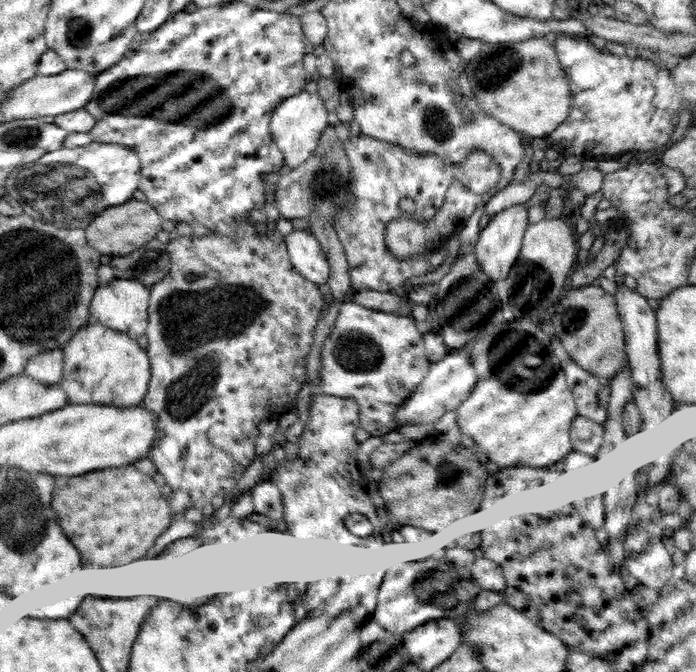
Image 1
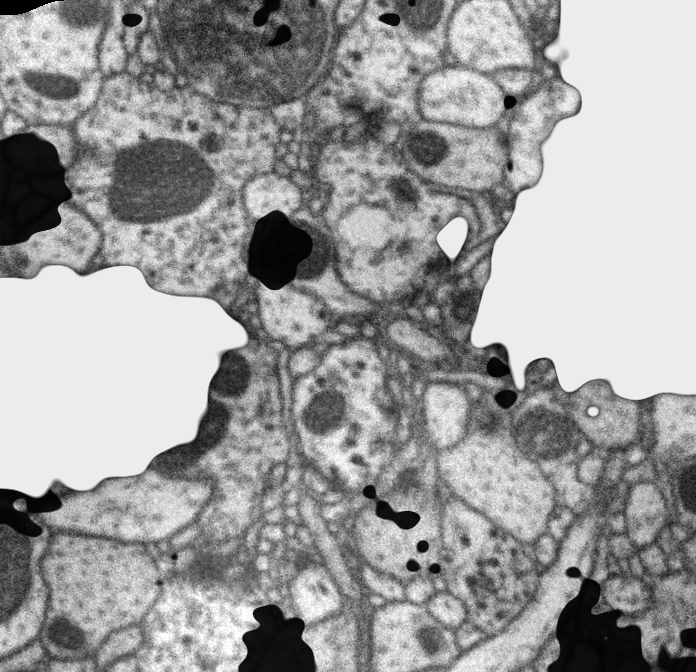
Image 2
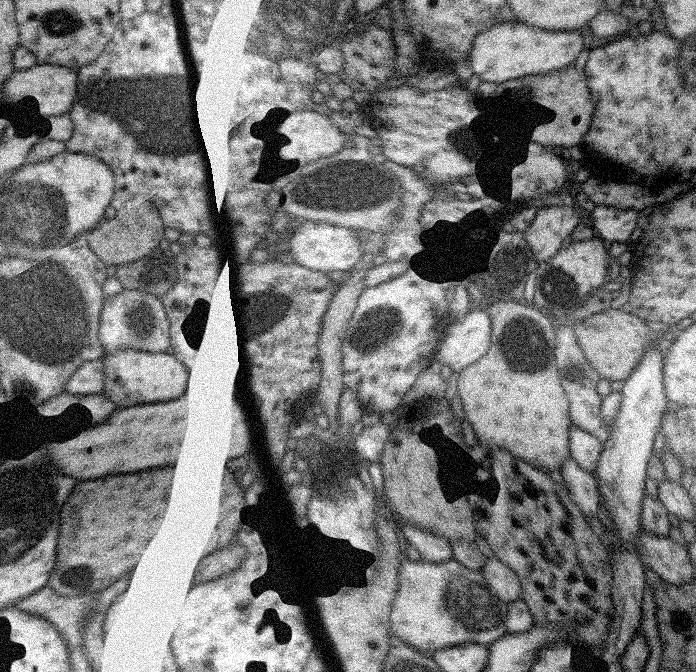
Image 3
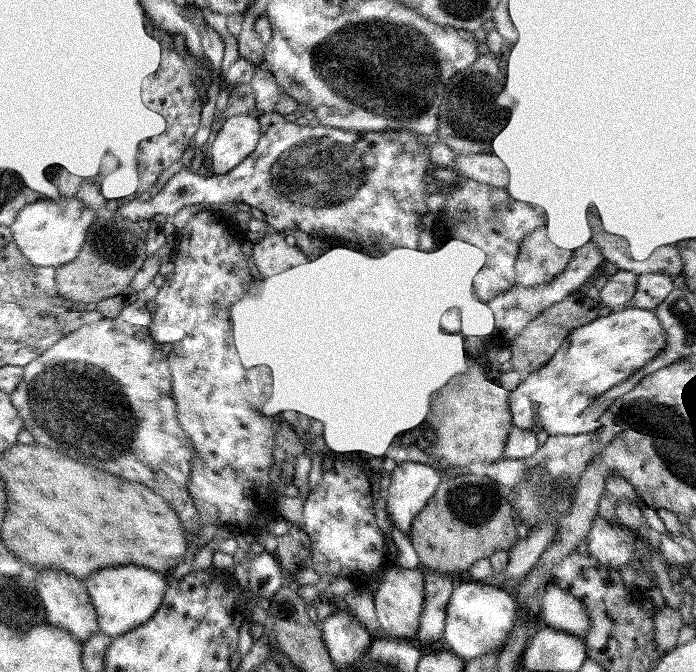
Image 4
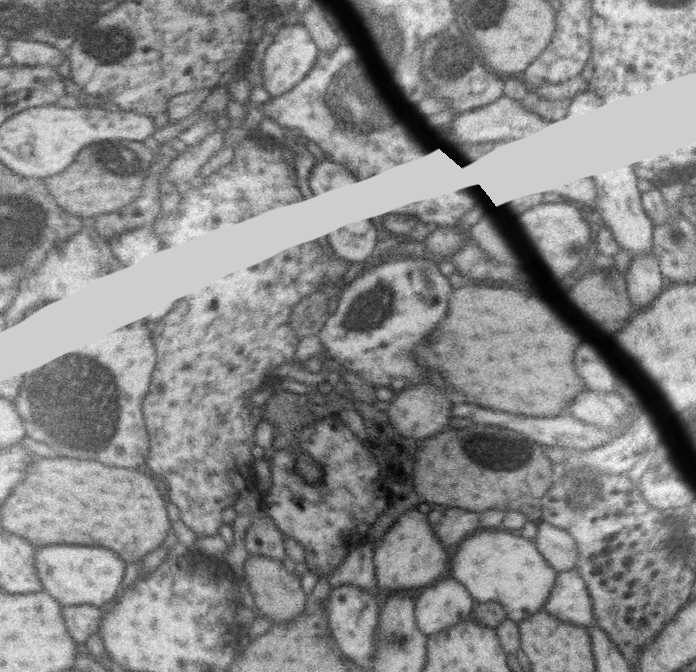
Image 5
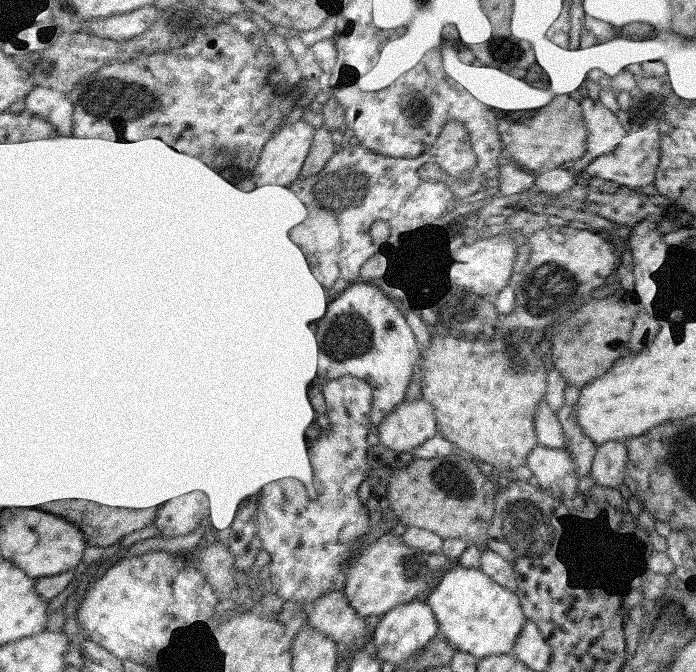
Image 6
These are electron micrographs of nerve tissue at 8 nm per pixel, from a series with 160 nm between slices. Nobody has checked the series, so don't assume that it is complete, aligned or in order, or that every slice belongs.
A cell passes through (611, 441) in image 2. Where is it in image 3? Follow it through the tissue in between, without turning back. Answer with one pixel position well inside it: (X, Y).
(613, 338)

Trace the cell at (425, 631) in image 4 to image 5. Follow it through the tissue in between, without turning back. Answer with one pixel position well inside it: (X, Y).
(452, 524)

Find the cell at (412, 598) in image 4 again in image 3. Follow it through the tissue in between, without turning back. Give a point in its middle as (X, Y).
(437, 607)

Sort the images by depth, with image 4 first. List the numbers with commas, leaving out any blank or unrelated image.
4, 5, 6, 1, 3, 2

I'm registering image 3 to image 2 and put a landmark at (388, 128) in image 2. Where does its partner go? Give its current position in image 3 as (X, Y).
(455, 93)

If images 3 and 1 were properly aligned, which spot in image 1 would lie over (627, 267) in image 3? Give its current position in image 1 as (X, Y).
(595, 239)

